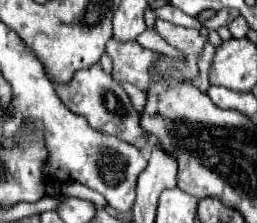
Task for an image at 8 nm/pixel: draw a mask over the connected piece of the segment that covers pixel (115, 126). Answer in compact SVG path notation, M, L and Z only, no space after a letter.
M99 63L95 67L75 71L71 83L55 83L55 81L51 81L51 83L53 83L59 99L63 101L63 105L67 109L71 109L73 113L83 115L93 129L103 131L107 135L117 135L119 139L135 145L137 149L147 147L147 135L143 133L143 129L139 125L139 113L131 105L125 89L119 83L115 83L115 79L109 73L105 73Z

